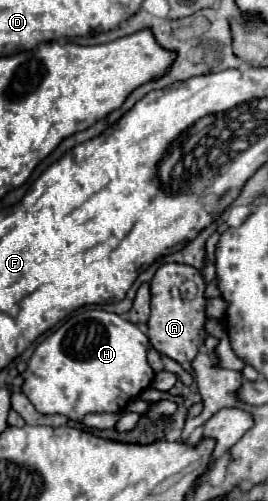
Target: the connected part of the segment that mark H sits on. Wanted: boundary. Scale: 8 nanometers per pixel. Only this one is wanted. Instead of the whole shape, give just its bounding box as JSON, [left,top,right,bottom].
[21,306,155,422]

